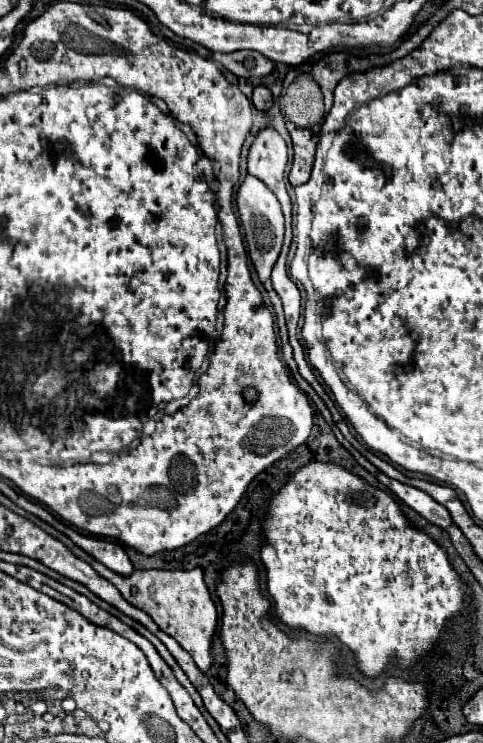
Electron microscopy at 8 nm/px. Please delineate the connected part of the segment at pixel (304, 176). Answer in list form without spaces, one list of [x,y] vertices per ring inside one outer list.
[[[292,165],[290,175],[288,175],[290,183],[292,183],[294,187],[306,183],[306,181],[310,179],[310,169],[312,169],[312,165]]]

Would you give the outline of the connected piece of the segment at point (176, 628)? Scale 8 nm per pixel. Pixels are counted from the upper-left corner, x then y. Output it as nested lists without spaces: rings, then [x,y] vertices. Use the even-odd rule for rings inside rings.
[[[148,569],[142,571],[142,591],[138,591],[138,595],[134,595],[134,599],[126,599],[128,603],[132,603],[134,607],[146,611],[154,623],[168,635],[172,635],[194,659],[194,663],[198,667],[204,667],[202,671],[206,671],[206,667],[214,665],[214,657],[212,657],[212,639],[216,633],[216,623],[218,623],[218,611],[216,605],[208,593],[208,587],[202,581],[202,569],[192,569],[192,571],[156,571],[156,569]]]

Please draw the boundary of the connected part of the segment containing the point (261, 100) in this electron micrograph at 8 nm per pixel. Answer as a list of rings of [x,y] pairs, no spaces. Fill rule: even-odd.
[[[258,85],[258,87],[254,89],[252,103],[254,103],[254,107],[256,107],[258,111],[268,111],[268,109],[272,107],[272,93],[270,93],[266,87]]]

